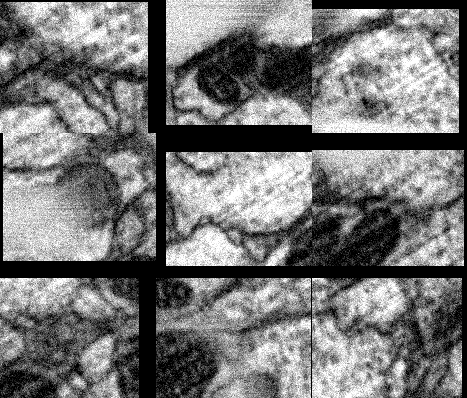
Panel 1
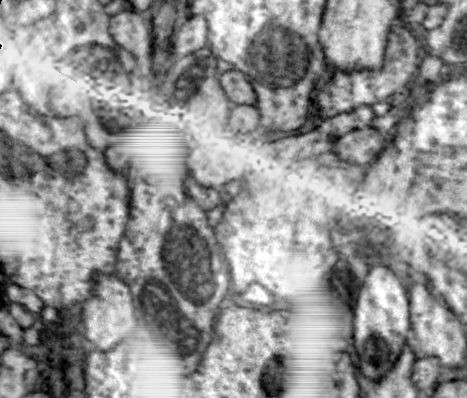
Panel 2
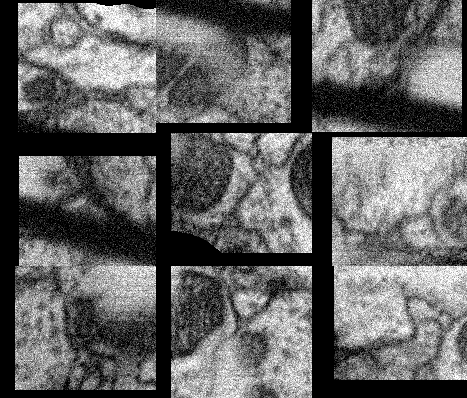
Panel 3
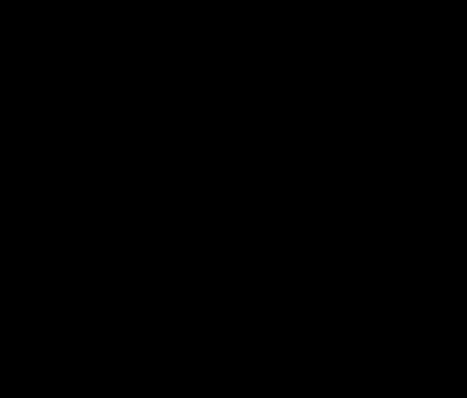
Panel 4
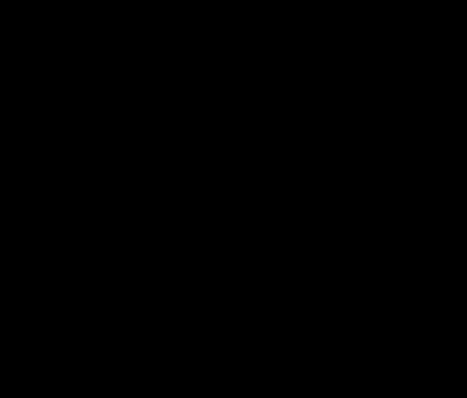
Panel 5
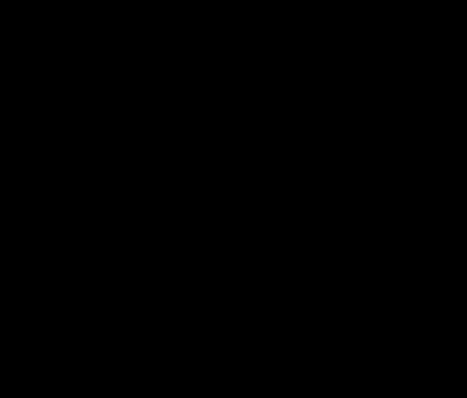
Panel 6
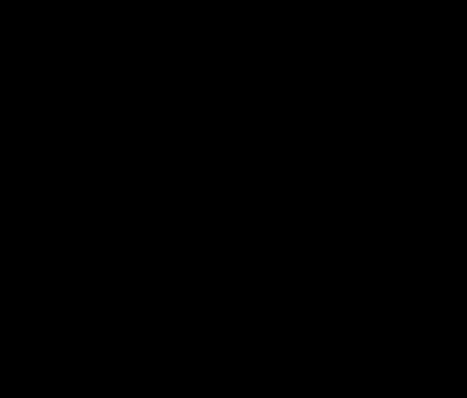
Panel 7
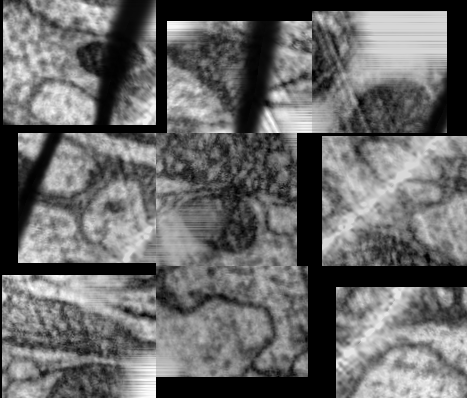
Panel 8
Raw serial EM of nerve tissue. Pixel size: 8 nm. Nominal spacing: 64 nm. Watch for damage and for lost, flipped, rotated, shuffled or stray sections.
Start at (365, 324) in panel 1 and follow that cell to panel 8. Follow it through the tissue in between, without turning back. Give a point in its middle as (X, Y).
(56, 104)

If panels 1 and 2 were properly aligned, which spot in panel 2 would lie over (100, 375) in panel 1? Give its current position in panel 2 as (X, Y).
(113, 27)

